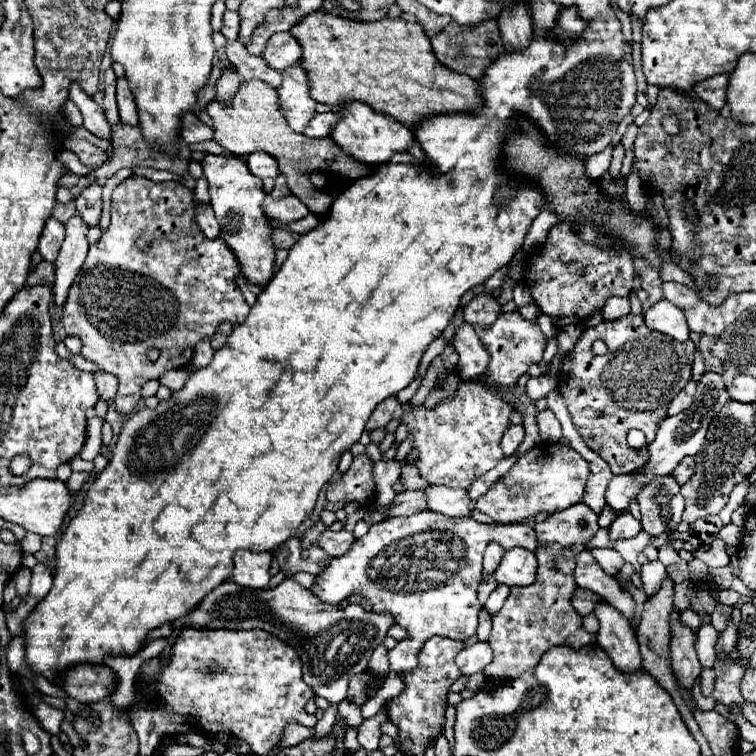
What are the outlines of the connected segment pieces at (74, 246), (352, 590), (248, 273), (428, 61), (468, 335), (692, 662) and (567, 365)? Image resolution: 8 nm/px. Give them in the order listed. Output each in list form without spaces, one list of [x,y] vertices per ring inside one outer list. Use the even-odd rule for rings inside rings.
[[[79,214],[67,220],[65,224],[67,234],[63,240],[63,246],[59,250],[59,256],[55,260],[55,284],[53,284],[53,302],[63,308],[67,300],[67,292],[79,272],[79,268],[85,262],[87,256],[87,230],[89,226],[81,220]]]
[[[423,510],[407,518],[387,518],[383,522],[373,524],[369,532],[357,538],[343,556],[333,558],[331,564],[315,576],[315,584],[311,592],[323,604],[341,604],[349,596],[359,594],[371,602],[371,608],[375,612],[391,614],[395,624],[407,630],[407,638],[399,640],[397,646],[389,650],[391,670],[383,682],[383,688],[361,707],[364,719],[377,714],[379,708],[382,708],[389,700],[389,696],[397,696],[397,692],[403,690],[403,680],[399,680],[399,676],[403,676],[403,672],[411,672],[411,668],[419,664],[419,658],[417,658],[419,648],[423,648],[423,644],[431,636],[445,636],[445,638],[455,638],[455,640],[467,640],[475,636],[479,612],[483,610],[483,606],[477,600],[477,588],[479,588],[481,572],[483,572],[483,552],[491,542],[497,542],[503,550],[511,550],[515,546],[523,546],[527,550],[537,548],[535,530],[531,528],[531,524],[525,524],[525,522],[523,524],[481,524],[467,516],[451,518],[439,512]]]
[[[207,154],[203,160],[203,176],[209,182],[211,206],[215,210],[215,218],[221,224],[221,238],[235,252],[243,276],[251,284],[265,288],[273,276],[275,244],[271,240],[271,218],[263,212],[263,200],[267,196],[267,192],[263,190],[263,182],[251,176],[245,160],[241,160],[239,156],[229,158]]]
[[[317,10],[313,14],[303,16],[303,20],[299,20],[291,28],[291,34],[303,46],[301,66],[309,74],[311,98],[317,102],[329,106],[347,106],[359,100],[369,104],[377,112],[393,116],[407,128],[413,128],[421,120],[429,120],[439,114],[475,114],[483,108],[483,96],[479,94],[477,80],[471,80],[471,76],[463,76],[459,72],[455,74],[451,72],[451,68],[443,68],[443,64],[435,60],[431,42],[417,22],[405,22],[403,18],[393,20],[387,16],[377,22],[353,22]]]
[[[463,322],[455,330],[455,336],[453,336],[451,344],[453,344],[453,348],[459,354],[459,366],[457,366],[459,376],[463,376],[463,380],[477,378],[483,372],[483,368],[487,366],[489,354],[483,348],[483,344],[477,338],[475,330],[471,328],[471,324]]]
[[[673,608],[669,616],[671,624],[671,668],[677,680],[691,688],[695,678],[701,674],[701,664],[695,652],[697,632],[681,622],[681,610]]]
[[[629,314],[627,318],[619,318],[619,320],[613,320],[613,322],[601,322],[601,324],[597,324],[597,326],[593,326],[593,328],[587,328],[585,332],[583,332],[583,336],[579,338],[579,342],[575,344],[575,348],[563,358],[563,364],[561,364],[561,372],[559,372],[559,392],[561,392],[561,396],[565,398],[565,402],[567,402],[567,410],[569,410],[569,414],[571,414],[571,420],[573,420],[573,424],[575,424],[575,428],[577,428],[577,432],[581,434],[581,438],[585,440],[585,444],[591,448],[591,450],[595,450],[607,464],[609,464],[609,468],[611,468],[611,472],[613,474],[629,474],[631,470],[635,470],[635,468],[639,468],[639,466],[643,466],[645,462],[647,462],[647,446],[643,446],[643,448],[639,448],[639,450],[635,450],[635,448],[631,448],[629,444],[627,444],[627,432],[631,430],[631,428],[639,428],[639,430],[643,430],[645,432],[645,436],[647,436],[647,444],[651,444],[651,440],[655,438],[655,432],[659,430],[659,424],[661,424],[661,420],[667,416],[667,404],[669,404],[669,400],[677,394],[677,392],[681,392],[683,388],[685,388],[685,384],[691,380],[691,366],[693,366],[693,350],[695,350],[695,344],[693,344],[693,340],[687,340],[687,342],[679,342],[679,348],[677,348],[677,344],[669,338],[669,336],[661,336],[659,332],[651,332],[647,326],[645,326],[645,322],[643,322],[643,316],[635,316],[635,314]],[[597,338],[601,338],[607,346],[609,346],[609,352],[605,354],[605,356],[595,356],[593,352],[591,352],[591,344],[593,344],[593,340],[597,340]]]

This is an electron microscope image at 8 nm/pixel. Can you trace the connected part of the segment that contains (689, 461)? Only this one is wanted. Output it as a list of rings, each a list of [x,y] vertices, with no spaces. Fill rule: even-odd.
[[[685,456],[683,462],[675,468],[673,476],[675,476],[675,480],[677,480],[679,484],[685,484],[685,482],[691,478],[693,470],[695,470],[695,460],[693,460],[693,456]]]

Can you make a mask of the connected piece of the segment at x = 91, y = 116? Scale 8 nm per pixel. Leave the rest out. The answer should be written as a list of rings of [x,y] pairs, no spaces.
[[[71,82],[69,100],[73,100],[75,106],[81,110],[81,114],[83,114],[83,126],[89,132],[93,132],[95,136],[105,138],[105,140],[111,138],[111,130],[107,126],[107,120],[103,116],[101,106],[89,94],[83,94],[83,90],[81,90],[81,86],[77,82]]]

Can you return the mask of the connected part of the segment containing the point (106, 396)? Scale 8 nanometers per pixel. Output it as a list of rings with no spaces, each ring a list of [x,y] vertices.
[[[99,370],[99,372],[93,372],[93,380],[95,380],[95,386],[97,386],[99,398],[105,400],[105,402],[111,402],[111,398],[117,392],[117,378],[113,374]]]

